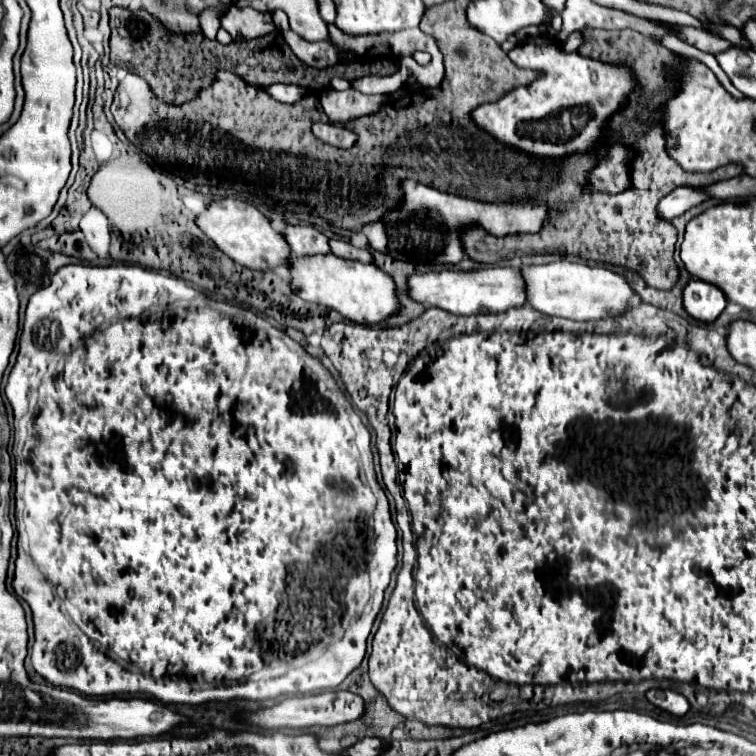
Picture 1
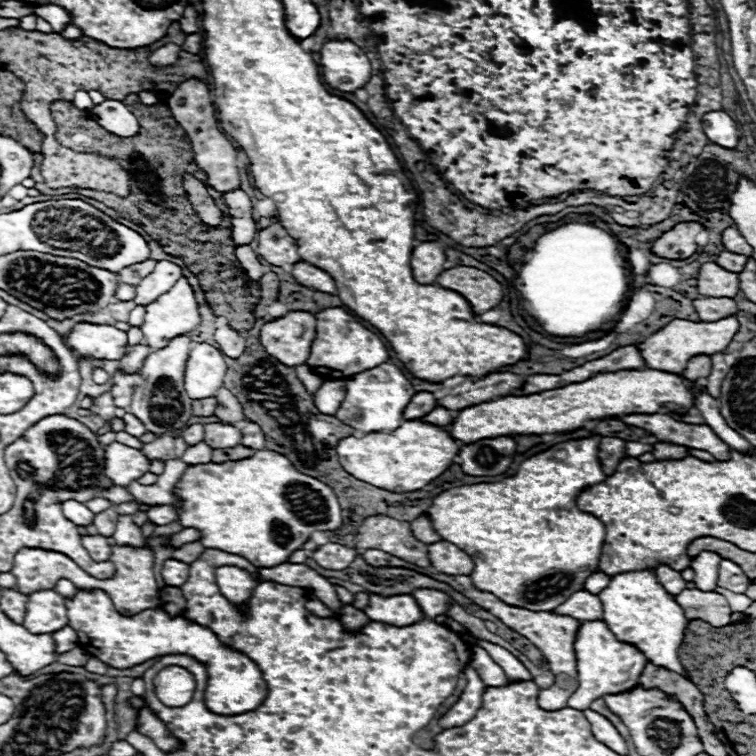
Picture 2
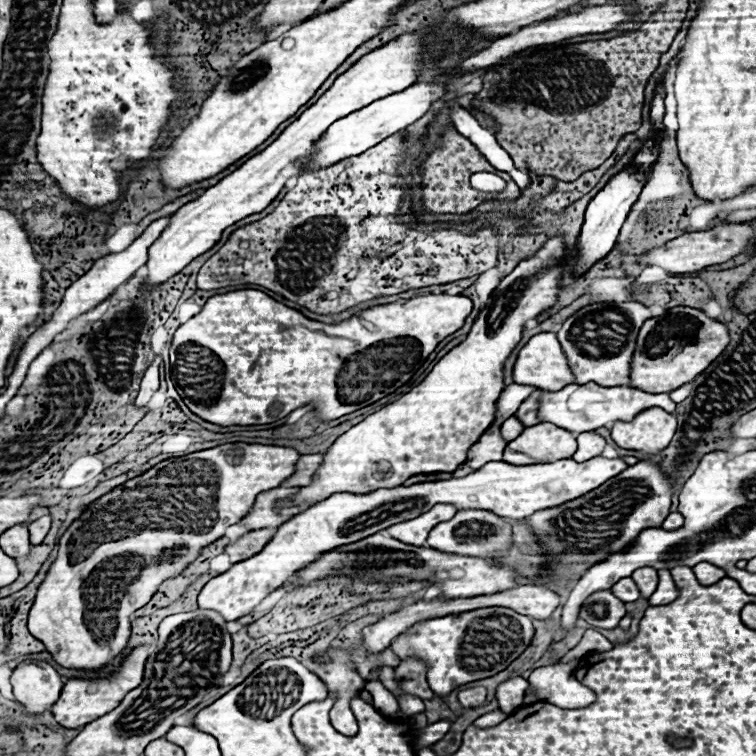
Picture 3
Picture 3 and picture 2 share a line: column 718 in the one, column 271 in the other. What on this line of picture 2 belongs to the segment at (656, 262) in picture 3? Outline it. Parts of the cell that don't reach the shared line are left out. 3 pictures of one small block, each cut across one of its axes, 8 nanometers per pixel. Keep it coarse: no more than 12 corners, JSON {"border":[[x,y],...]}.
{"border":[[282,224],[258,232],[258,250],[274,266],[300,262]]}

